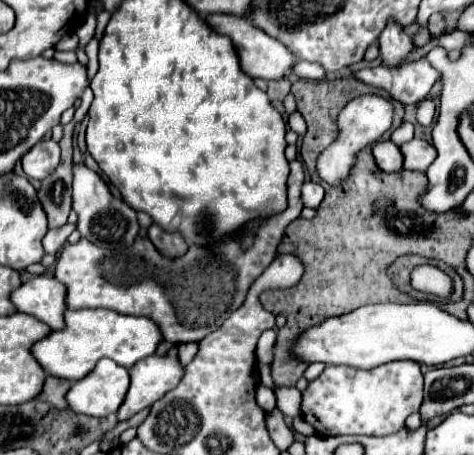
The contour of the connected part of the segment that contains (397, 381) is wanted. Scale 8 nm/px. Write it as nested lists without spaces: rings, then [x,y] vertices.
[[[391,361],[369,371],[345,365],[327,367],[307,385],[301,399],[301,417],[317,435],[393,435],[423,403],[423,373],[417,361]]]

